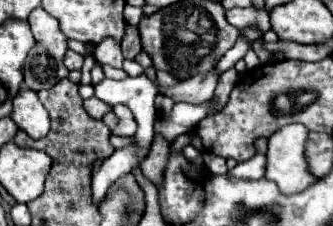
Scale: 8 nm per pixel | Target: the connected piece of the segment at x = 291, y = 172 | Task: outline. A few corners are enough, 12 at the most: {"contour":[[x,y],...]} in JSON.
{"contour":[[290,124],[268,140],[266,178],[282,194],[316,180],[308,172],[308,130]]}

